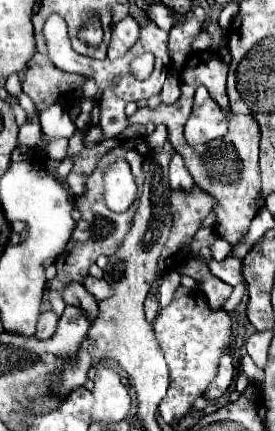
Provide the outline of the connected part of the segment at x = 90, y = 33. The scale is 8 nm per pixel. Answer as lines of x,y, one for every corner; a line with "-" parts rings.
91,20
91,22
87,22
87,26
79,32
79,38
81,40
85,40
87,44
91,44
91,46
97,46
101,40
103,40
103,32
101,32
101,22
99,20

